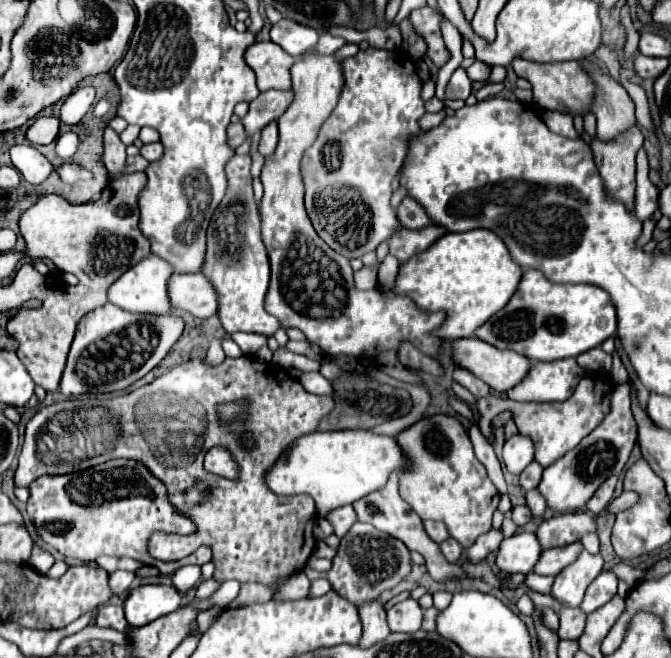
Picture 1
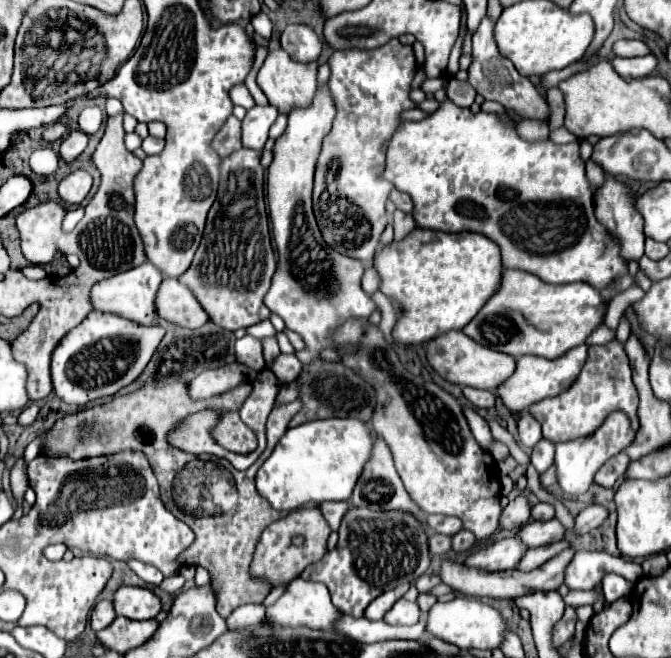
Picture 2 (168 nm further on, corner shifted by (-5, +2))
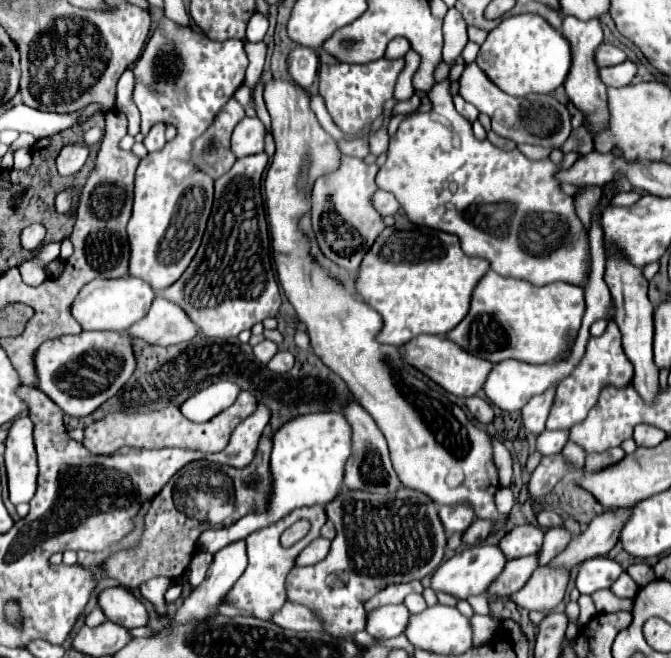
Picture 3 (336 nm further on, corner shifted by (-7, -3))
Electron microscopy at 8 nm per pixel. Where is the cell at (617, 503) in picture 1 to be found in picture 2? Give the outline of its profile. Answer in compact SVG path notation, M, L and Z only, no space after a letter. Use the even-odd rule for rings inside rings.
M588 505L586 509L582 509L574 517L574 529L572 529L572 533L576 533L576 535L588 533L590 529L598 527L606 519L606 515L608 515L608 511L602 505Z

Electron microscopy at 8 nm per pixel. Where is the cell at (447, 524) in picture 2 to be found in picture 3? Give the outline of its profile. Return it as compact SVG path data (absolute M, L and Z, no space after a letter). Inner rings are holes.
M442 506L438 510L438 516L442 520L442 526L446 530L446 534L454 534L454 532L464 532L472 520L474 514L472 510L468 510L468 506Z

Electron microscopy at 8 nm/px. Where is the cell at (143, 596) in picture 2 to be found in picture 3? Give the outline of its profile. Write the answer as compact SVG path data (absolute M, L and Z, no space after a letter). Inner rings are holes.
M122 586L106 588L104 592L100 592L98 602L108 620L112 620L128 630L148 624L148 610L146 610L144 602Z

